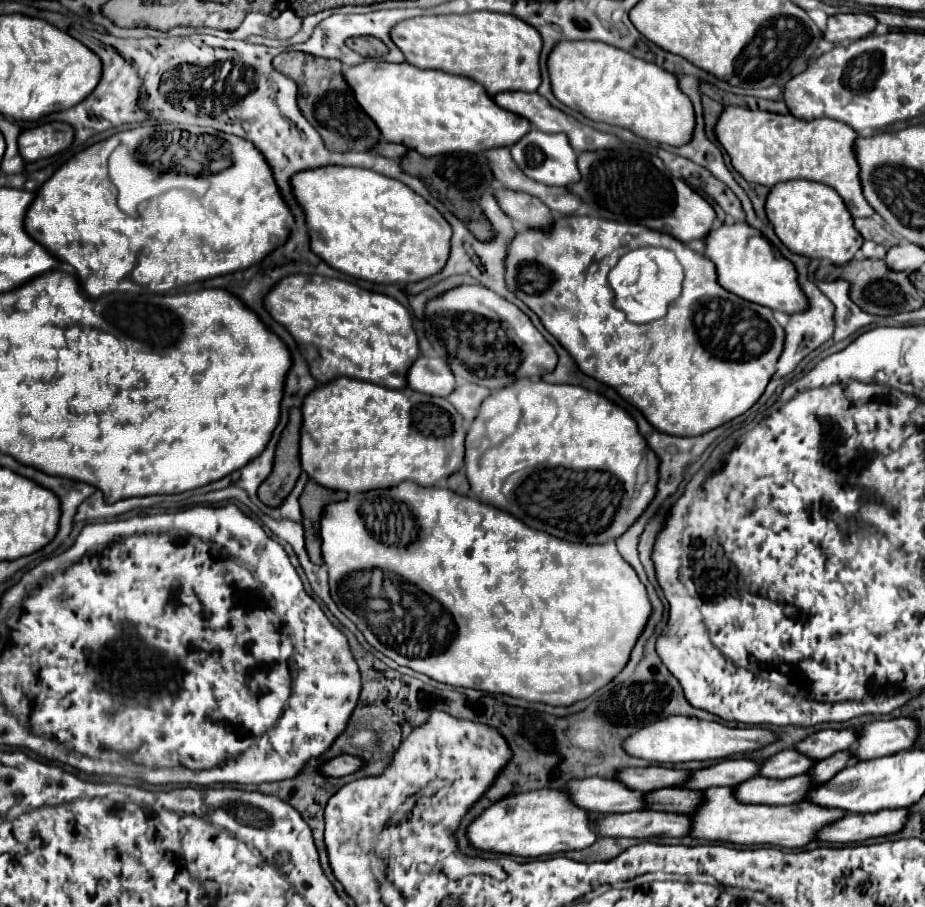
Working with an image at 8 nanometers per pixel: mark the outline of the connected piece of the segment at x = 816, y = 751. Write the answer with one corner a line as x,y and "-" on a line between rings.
848,728
848,730
820,730
814,732
810,736
806,736
806,740
798,742
794,746
796,752
800,752
802,756
808,756
812,760
822,760
826,756
832,756
840,750
848,750
854,748
856,744
856,730

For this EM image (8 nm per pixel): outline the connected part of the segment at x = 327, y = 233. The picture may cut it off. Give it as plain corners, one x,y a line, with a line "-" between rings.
352,166
310,168
292,176
292,192
306,214
310,248
328,266
376,284
410,284
442,270
450,256
450,224
422,196
416,196
400,180

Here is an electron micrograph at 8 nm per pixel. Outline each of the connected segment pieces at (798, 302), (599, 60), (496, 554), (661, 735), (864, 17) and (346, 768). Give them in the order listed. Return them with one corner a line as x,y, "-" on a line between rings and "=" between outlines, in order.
746,222
722,224
720,228
708,232
704,244
706,244
704,256
708,256
714,262
718,282
732,294
738,294
748,302
780,310
784,314
794,314
808,308
808,300
796,280
798,276
794,264
786,260
778,252
778,248
774,248
756,228
748,226
=
562,40
560,44
556,44
556,48
548,56
548,72
550,72
554,96
568,108
584,114
594,122
622,126
632,130
640,138
648,138
670,146
686,144
692,138
694,108
688,96
684,96
682,90
678,88
676,78
670,72
650,62
644,62
626,50
608,46
606,42
594,42
594,40
=
400,482
392,488
376,488
348,494
346,500
332,502
328,504
328,508
324,508
324,516
320,518
320,538
322,560
328,566
330,596
340,608
340,612
348,616
364,634
368,644
372,644
384,656
392,658
398,666
406,666
412,670
414,660
454,660
440,664
440,668
432,668
432,680
453,687
500,692
514,698
524,698
528,702
544,702
552,706
570,706
594,694
624,668
630,650
636,644
636,638
640,636
652,612
644,584
638,580
632,566
618,554
616,544
612,540
608,544
580,544
556,536
552,538
546,532
526,526
522,520
508,514
506,510
484,504
470,496
460,496
450,488
424,488
414,482
=
668,716
664,720
656,720
654,724
648,724
628,740
624,740
622,748
628,756
632,758
642,758
648,762
658,762
658,764
676,764
676,762
690,762
690,760
714,760
714,758
724,758
736,752
750,752
758,750
770,742
774,742
776,736
770,730
762,728
730,728
720,722
708,722
692,716
=
836,14
826,22
826,30
822,32
824,40
840,44
850,38
870,36
876,26
876,20
868,14
=
342,754
338,758
332,758
330,762
326,762
322,766
322,772
326,776
346,776
346,774
352,774
356,770
360,770
364,766
364,760
358,758
358,756
348,756
348,754

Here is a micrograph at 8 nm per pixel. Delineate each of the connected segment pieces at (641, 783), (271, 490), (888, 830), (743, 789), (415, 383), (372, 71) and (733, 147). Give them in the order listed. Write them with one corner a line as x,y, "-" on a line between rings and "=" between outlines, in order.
648,766
648,768
622,768
616,772
612,780
622,782
630,790
638,792
652,792
658,788
676,786
676,780
684,782
688,770
668,770
664,766
=
292,408
288,424
282,430
282,438
276,446
274,468
270,476
264,480
264,484
260,484
258,488
260,500
268,506
280,506
282,500
292,492
300,476
300,456
298,456
300,426
302,426
302,412
298,408
=
880,810
876,814
846,814
816,832
816,840
824,842
862,842
868,838
900,832
906,824
908,810
=
752,776
752,780
736,784
734,790
742,804
794,804
802,802
812,786
810,776
794,776
784,780
=
420,356
408,368
408,386
430,396
448,396
454,390
454,374
444,360
=
366,60
362,64
344,70
344,78
352,88
356,102
372,116
380,128
380,136
386,142
398,142
406,148
416,150
422,156
436,156
444,152
484,152
494,146
512,146
532,126
518,114
502,110
480,84
470,78
460,78
442,70
420,70
408,62
390,64
382,60
=
728,106
718,118
714,134
728,152
732,166
742,174
746,182
762,184
768,188
792,178
820,182
838,192
838,196
848,206
852,218
866,218
874,214
874,210
862,196
858,164
856,158
852,158
856,132
848,124
832,118
804,122
794,118
792,114
782,116
764,110

